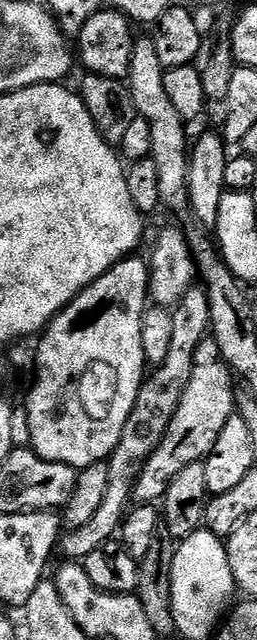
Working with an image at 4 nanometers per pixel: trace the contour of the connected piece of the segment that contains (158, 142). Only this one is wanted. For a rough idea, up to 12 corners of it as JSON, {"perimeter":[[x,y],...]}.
{"perimeter":[[149,36],[134,42],[130,97],[152,129],[160,199],[186,213],[187,122],[164,92]]}

